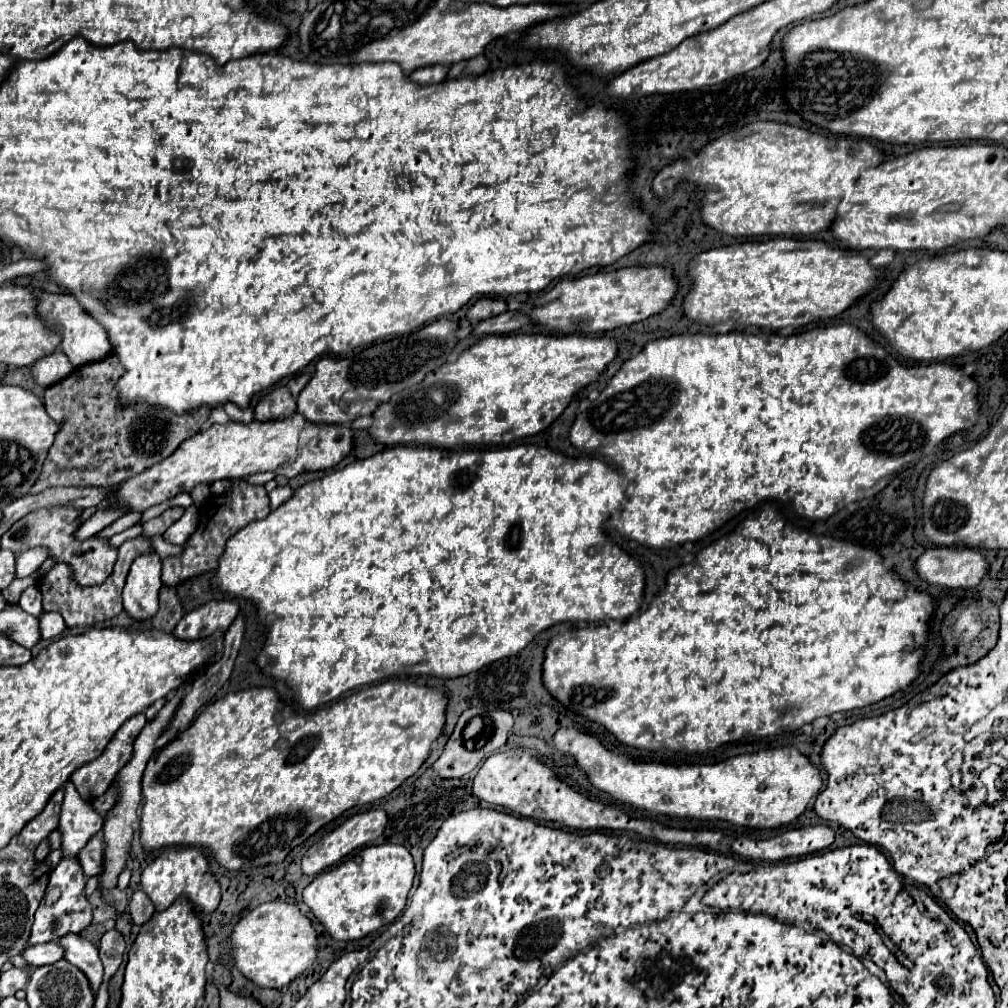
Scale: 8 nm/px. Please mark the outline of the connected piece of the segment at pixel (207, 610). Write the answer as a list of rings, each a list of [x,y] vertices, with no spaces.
[[[233,600],[207,602],[201,608],[185,614],[181,622],[175,626],[173,636],[193,642],[193,640],[205,640],[215,632],[227,632],[237,612],[239,612],[239,606]]]

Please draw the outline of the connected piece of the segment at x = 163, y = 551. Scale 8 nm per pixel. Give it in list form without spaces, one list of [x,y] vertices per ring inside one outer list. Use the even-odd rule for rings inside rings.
[[[157,536],[157,538],[153,540],[153,546],[155,546],[155,552],[159,554],[161,560],[165,560],[165,558],[169,558],[169,556],[177,556],[177,554],[183,552],[183,546],[169,544],[169,542],[163,540],[163,536]]]

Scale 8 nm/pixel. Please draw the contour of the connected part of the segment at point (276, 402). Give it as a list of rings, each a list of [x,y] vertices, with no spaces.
[[[279,386],[265,394],[259,404],[255,406],[255,420],[267,422],[267,420],[285,420],[293,416],[295,412],[295,398],[285,386]]]

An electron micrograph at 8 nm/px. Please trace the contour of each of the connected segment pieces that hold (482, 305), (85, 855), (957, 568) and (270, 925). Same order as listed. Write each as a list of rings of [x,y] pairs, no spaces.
[[[479,298],[469,310],[467,310],[467,320],[471,324],[477,324],[479,320],[491,318],[491,316],[499,316],[501,312],[507,310],[507,304],[503,298]]]
[[[95,834],[89,844],[85,844],[85,848],[79,850],[77,860],[85,872],[85,876],[97,876],[101,870],[101,856],[103,856],[103,838],[99,840],[99,836]]]
[[[931,548],[915,562],[921,580],[947,588],[973,588],[987,572],[985,558],[973,550]]]
[[[265,902],[247,912],[231,934],[237,970],[263,988],[281,988],[305,972],[317,954],[317,932],[297,906],[285,902]]]

